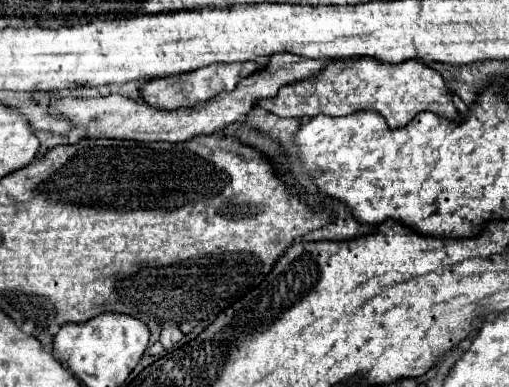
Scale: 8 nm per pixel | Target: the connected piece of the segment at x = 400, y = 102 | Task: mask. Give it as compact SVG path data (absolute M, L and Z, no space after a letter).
M361 57L345 63L327 65L325 71L319 73L315 79L281 87L277 97L259 101L257 105L279 117L299 117L299 119L315 117L319 113L351 115L357 111L375 111L387 121L391 129L401 129L417 113L423 111L437 113L451 121L457 119L459 115L453 103L453 91L447 87L439 71L423 65L421 61L405 61L393 65L393 63L381 63L373 57Z

